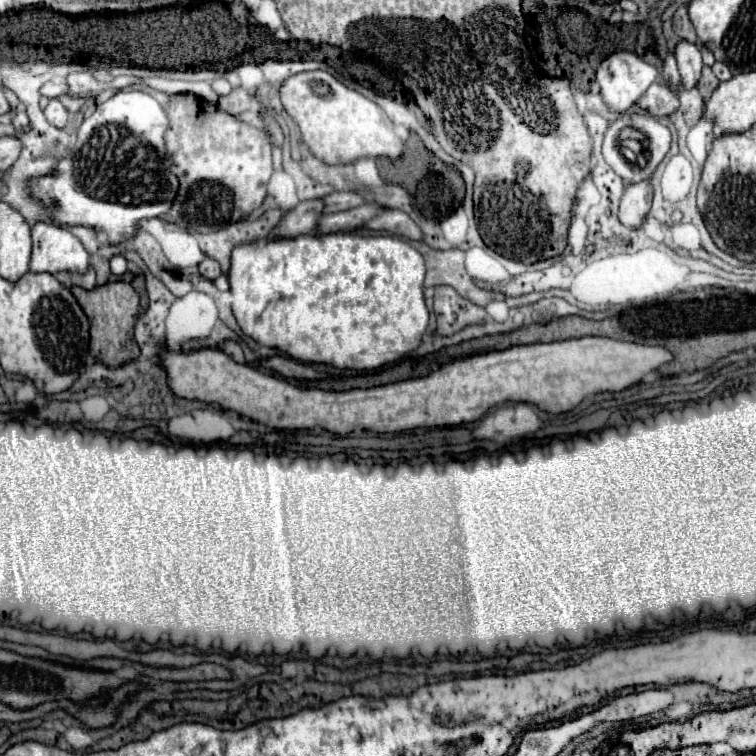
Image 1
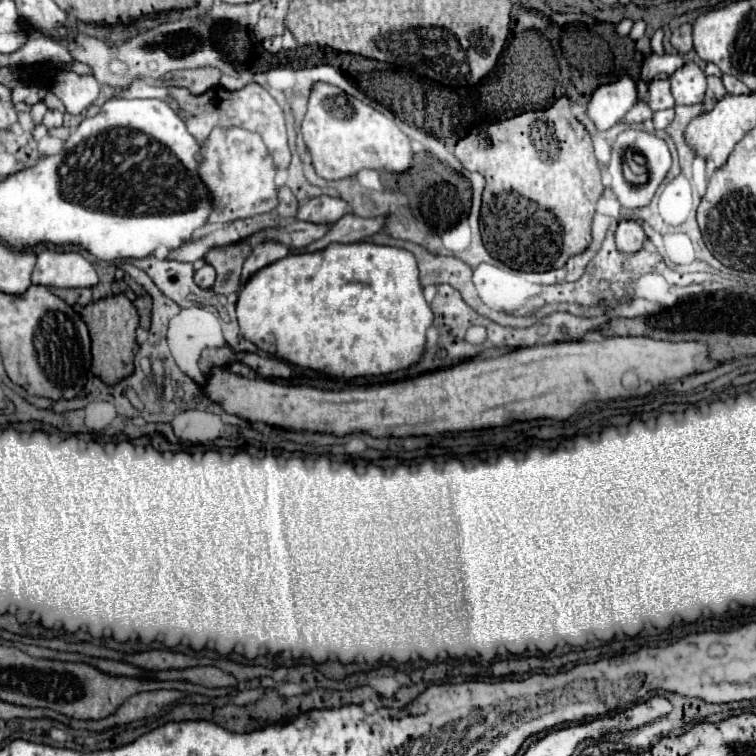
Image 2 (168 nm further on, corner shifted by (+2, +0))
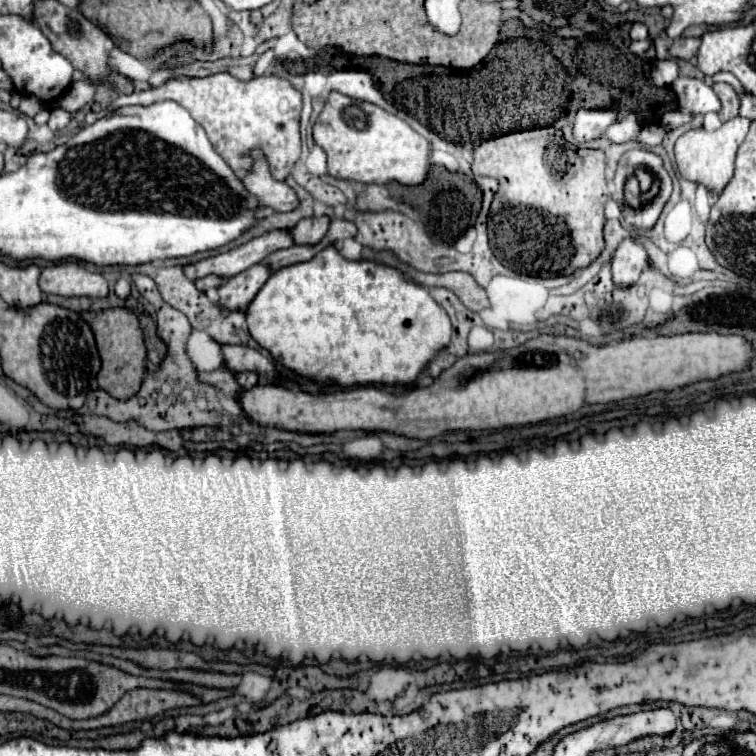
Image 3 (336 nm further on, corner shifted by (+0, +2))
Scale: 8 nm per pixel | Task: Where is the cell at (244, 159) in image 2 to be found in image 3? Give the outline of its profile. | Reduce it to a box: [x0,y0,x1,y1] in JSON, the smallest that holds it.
[242,150,300,212]

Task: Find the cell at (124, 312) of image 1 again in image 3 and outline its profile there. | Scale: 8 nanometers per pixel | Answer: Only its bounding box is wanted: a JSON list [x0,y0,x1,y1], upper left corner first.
[82,308,146,400]

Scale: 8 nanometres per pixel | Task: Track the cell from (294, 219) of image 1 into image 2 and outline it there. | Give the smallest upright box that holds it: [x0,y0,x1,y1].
[242,240,290,282]

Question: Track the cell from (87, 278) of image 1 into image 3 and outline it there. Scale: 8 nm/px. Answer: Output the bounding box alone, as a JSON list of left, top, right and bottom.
[46,296,90,312]

